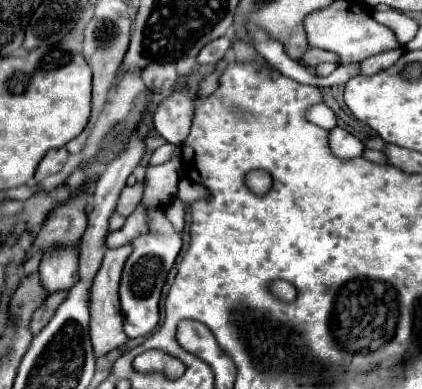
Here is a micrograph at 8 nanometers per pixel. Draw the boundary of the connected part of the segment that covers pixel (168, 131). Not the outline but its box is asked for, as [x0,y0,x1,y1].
[154,89,196,145]

